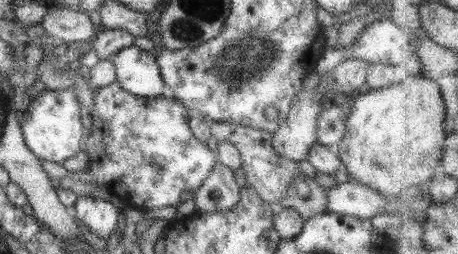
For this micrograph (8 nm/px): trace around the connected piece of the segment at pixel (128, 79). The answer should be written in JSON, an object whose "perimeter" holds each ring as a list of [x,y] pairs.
{"perimeter":[[[131,45],[121,48],[110,61],[115,69],[115,82],[123,91],[147,98],[166,94],[151,51]]]}

